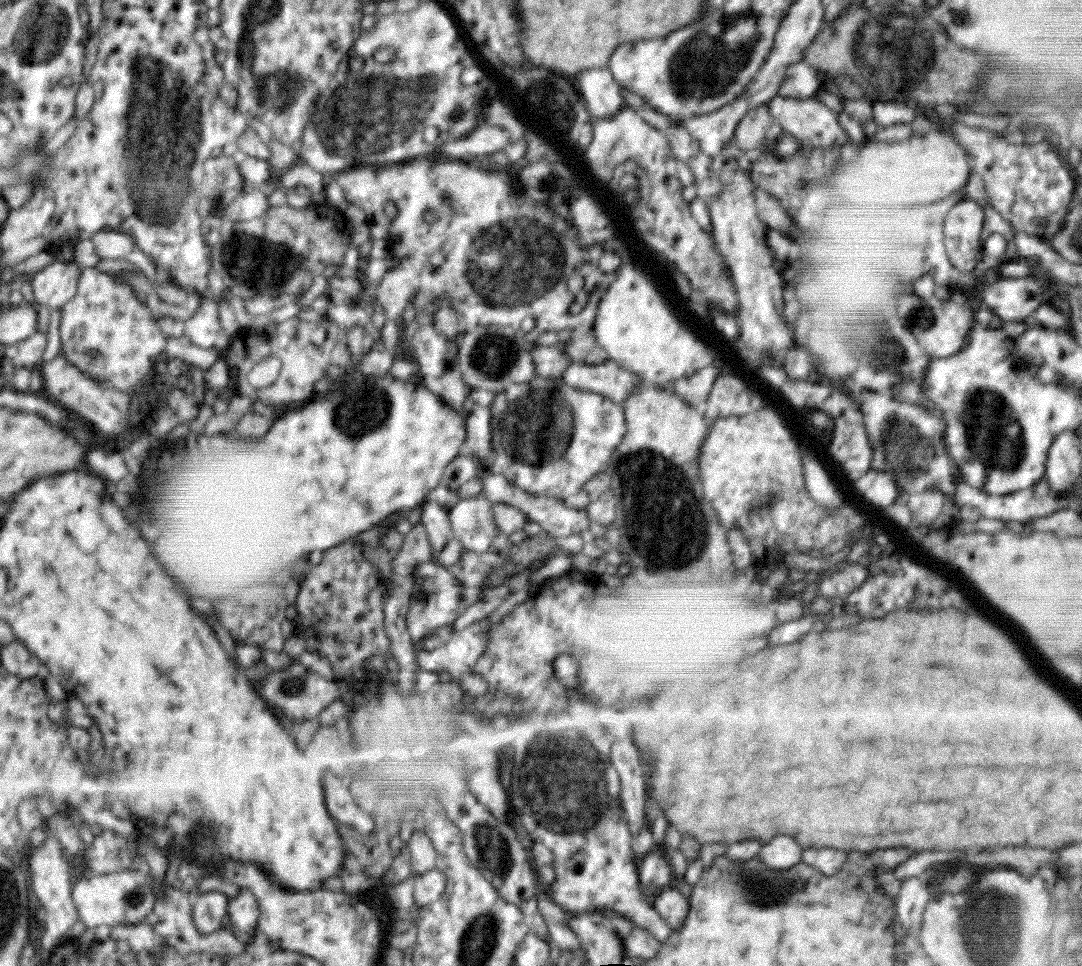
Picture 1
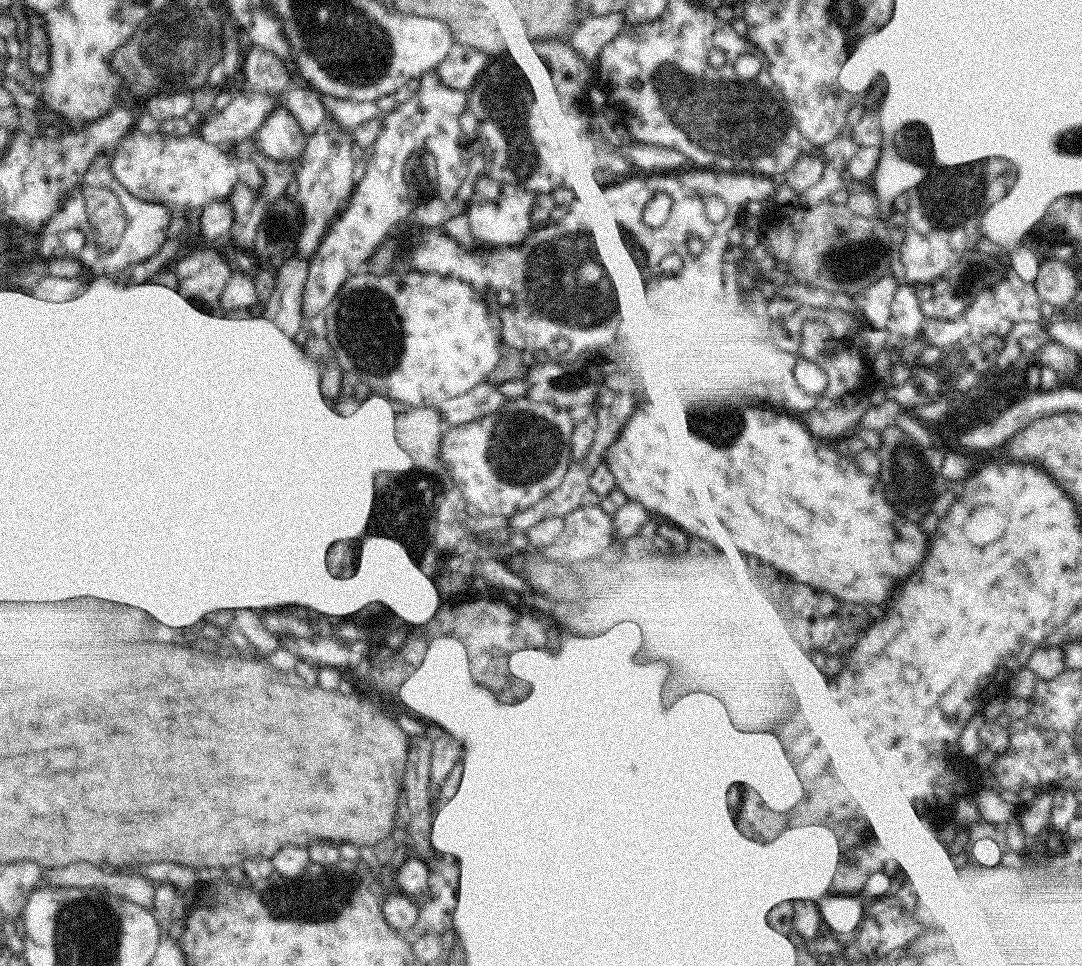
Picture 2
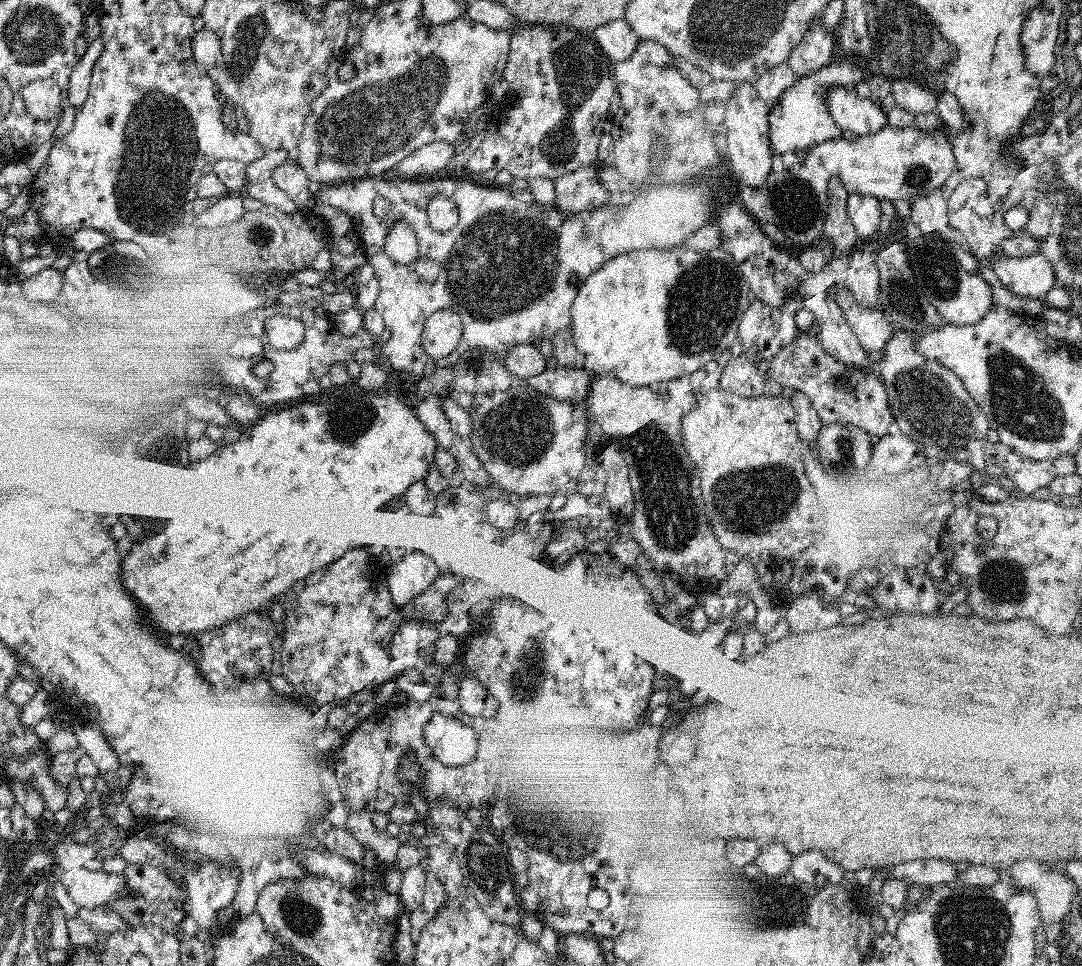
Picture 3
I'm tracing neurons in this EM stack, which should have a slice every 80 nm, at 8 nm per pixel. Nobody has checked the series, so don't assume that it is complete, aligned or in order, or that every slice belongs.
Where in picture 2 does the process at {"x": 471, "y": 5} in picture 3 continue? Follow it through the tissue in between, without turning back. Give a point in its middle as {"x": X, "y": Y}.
{"x": 595, "y": 31}

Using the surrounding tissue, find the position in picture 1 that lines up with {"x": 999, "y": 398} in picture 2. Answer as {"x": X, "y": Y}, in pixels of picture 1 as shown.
{"x": 75, "y": 399}

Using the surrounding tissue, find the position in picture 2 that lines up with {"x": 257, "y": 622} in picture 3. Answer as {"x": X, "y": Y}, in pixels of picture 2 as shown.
{"x": 799, "y": 598}

